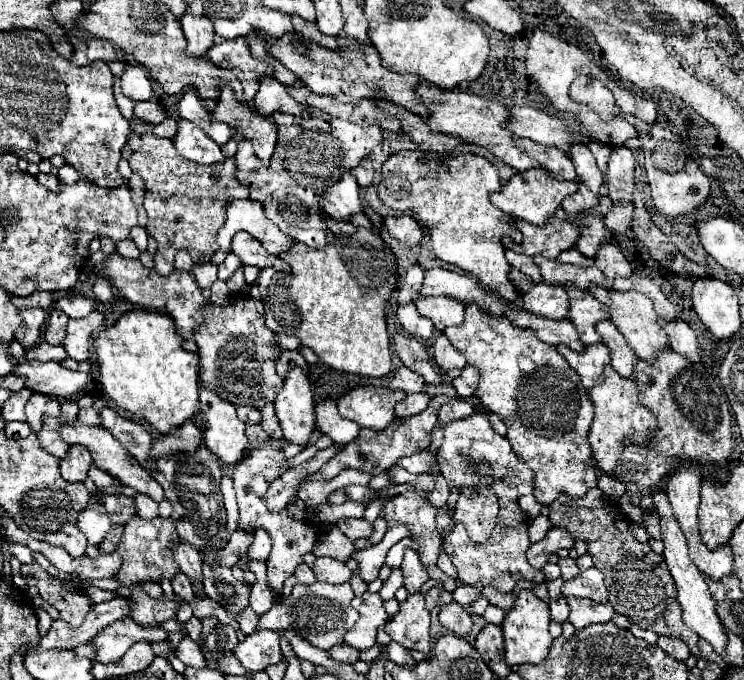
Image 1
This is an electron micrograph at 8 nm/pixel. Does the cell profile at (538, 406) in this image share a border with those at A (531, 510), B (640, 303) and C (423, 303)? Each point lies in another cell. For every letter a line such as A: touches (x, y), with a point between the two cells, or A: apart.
A: touches (537, 499)
B: apart
C: touches (458, 324)

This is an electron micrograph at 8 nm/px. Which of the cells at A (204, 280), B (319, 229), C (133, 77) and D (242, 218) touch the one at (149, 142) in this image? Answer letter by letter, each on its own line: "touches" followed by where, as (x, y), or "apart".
A: touches (202, 262)
B: touches (238, 180)
C: apart
D: touches (226, 214)

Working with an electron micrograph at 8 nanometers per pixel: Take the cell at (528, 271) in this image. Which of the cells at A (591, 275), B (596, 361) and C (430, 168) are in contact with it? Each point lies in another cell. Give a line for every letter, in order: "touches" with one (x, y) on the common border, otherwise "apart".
A: touches (538, 267)
B: apart
C: touches (507, 259)

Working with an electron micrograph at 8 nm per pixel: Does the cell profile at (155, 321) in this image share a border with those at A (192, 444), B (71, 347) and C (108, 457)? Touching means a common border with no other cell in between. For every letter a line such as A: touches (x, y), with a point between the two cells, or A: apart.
A: touches (176, 426)
B: touches (93, 337)
C: apart

